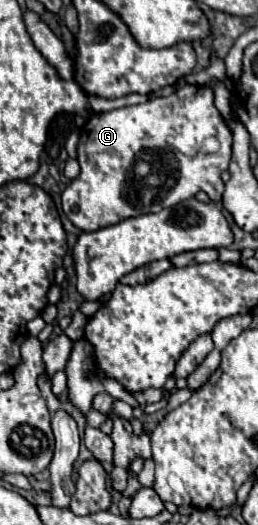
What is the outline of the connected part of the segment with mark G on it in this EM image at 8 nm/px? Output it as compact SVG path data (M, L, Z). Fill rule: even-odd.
M187 83L167 97L149 99L147 103L121 107L111 113L95 113L81 129L77 147L81 173L61 195L63 213L81 231L97 231L129 217L159 213L161 207L173 207L191 199L197 191L205 191L211 201L221 201L221 173L229 167L231 143L231 129L213 103L213 89L205 85ZM207 137L219 139L221 147L217 153L203 155L197 151ZM149 173L157 175L151 189L145 183Z

